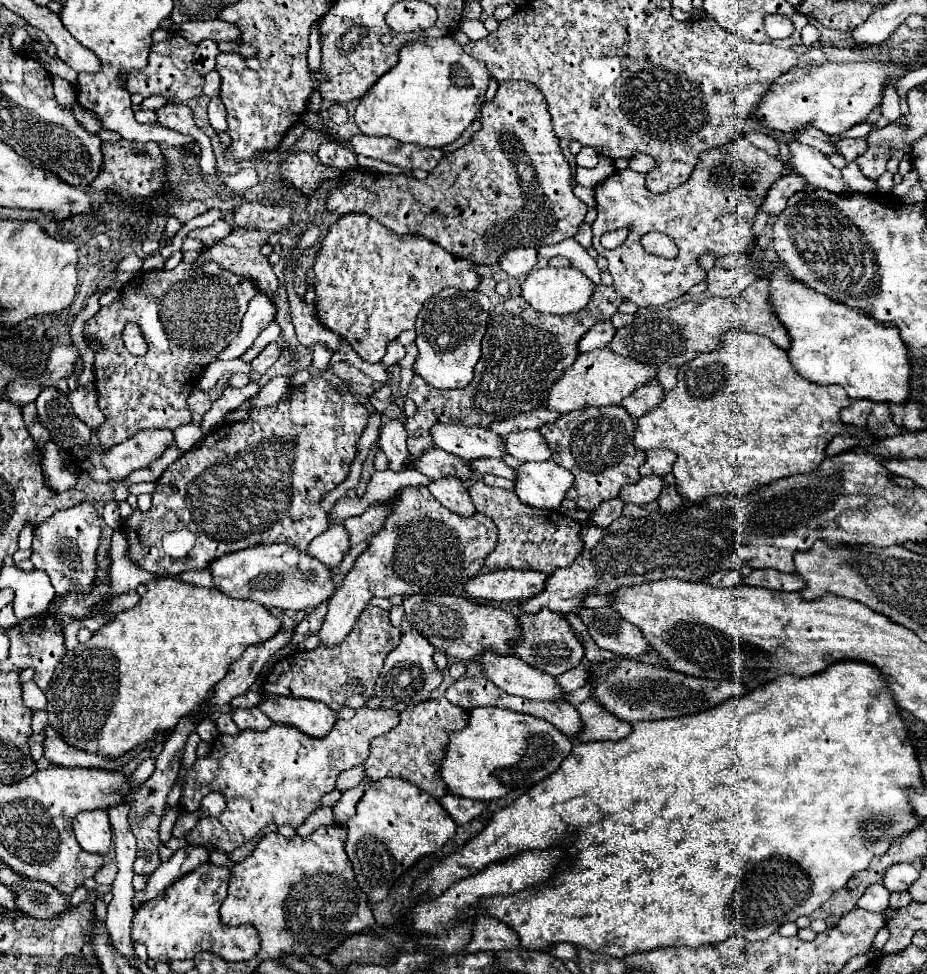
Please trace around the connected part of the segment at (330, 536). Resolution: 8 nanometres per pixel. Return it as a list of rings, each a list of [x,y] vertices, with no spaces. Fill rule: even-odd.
[[[329,526],[329,530],[311,540],[307,554],[323,562],[325,566],[337,566],[345,554],[345,548],[349,548],[349,536],[345,536],[345,528]]]

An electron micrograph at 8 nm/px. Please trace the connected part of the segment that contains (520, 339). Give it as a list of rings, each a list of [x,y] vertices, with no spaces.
[[[595,286],[589,304],[579,314],[557,316],[539,314],[519,298],[509,298],[495,306],[487,320],[487,332],[481,344],[481,360],[475,366],[475,378],[461,390],[439,390],[425,384],[421,376],[413,376],[407,396],[417,404],[417,412],[407,418],[407,448],[411,460],[421,450],[433,448],[429,428],[437,422],[457,422],[469,426],[489,426],[495,420],[511,418],[521,412],[529,412],[541,406],[549,386],[561,376],[569,364],[577,358],[577,340],[597,322],[609,320],[623,298],[617,298],[611,286]]]

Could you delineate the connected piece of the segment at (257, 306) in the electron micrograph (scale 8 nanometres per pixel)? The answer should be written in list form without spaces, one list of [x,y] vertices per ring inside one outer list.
[[[257,294],[255,298],[251,298],[249,308],[241,322],[239,334],[233,338],[233,342],[227,348],[223,348],[223,352],[219,352],[219,356],[215,356],[215,360],[239,358],[247,348],[251,348],[251,344],[259,336],[259,332],[269,322],[275,320],[275,314],[277,314],[277,304],[273,298],[269,298],[265,294]]]

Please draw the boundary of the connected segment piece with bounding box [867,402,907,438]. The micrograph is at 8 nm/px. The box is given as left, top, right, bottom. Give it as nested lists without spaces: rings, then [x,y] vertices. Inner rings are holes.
[[[875,402],[873,404],[867,428],[873,430],[873,434],[879,436],[879,438],[887,438],[887,436],[895,436],[895,434],[904,434],[907,432],[906,429],[895,426],[895,422],[891,420],[889,406],[885,402]]]

